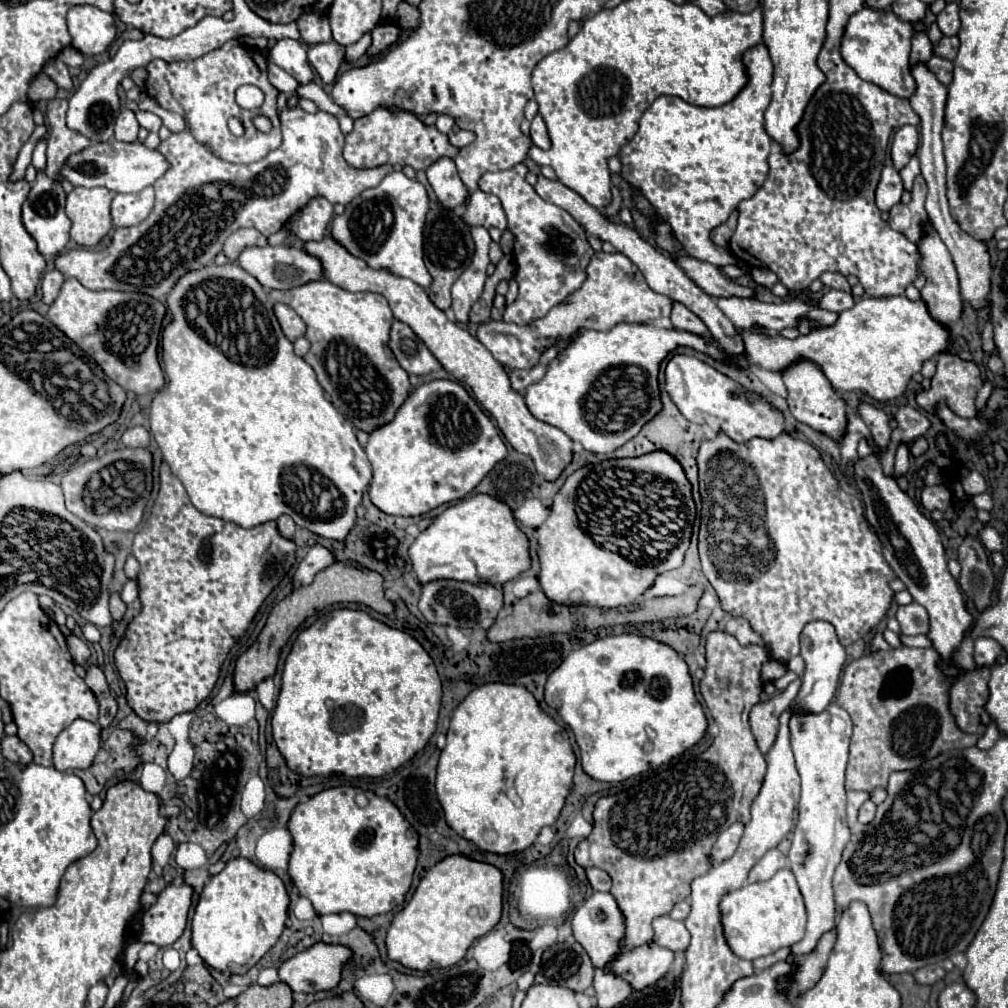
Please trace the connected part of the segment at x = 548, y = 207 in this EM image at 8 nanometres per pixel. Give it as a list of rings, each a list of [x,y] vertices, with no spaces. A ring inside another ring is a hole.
[[[516,164],[514,168],[500,172],[486,172],[478,188],[500,198],[508,216],[508,230],[514,234],[514,260],[518,296],[504,310],[504,322],[530,324],[536,318],[548,314],[556,304],[562,304],[568,294],[578,290],[586,280],[586,266],[594,250],[586,240],[584,228],[562,208],[542,200],[536,190],[526,182],[528,168]]]

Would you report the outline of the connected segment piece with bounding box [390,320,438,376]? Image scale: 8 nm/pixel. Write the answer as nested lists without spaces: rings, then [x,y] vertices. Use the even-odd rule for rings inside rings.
[[[398,320],[392,324],[392,330],[390,330],[390,350],[394,352],[398,364],[408,374],[424,376],[438,366],[438,360],[426,348],[426,344],[416,338],[416,334],[410,330],[410,326],[406,326]]]

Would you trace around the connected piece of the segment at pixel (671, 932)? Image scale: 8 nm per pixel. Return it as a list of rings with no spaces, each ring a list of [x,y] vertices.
[[[660,916],[660,918],[654,918],[652,926],[654,926],[654,932],[656,932],[654,942],[658,946],[664,946],[664,948],[668,948],[672,952],[688,948],[690,934],[688,934],[684,922],[674,920],[670,916]]]

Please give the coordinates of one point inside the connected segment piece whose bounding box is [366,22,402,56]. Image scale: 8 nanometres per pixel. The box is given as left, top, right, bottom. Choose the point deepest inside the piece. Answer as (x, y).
(385, 34)

